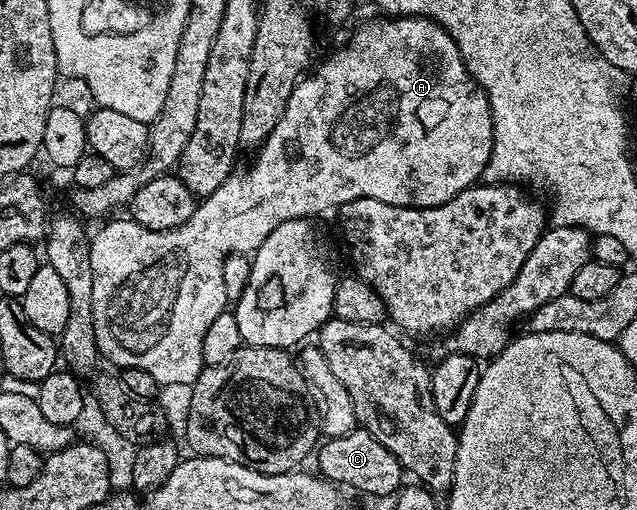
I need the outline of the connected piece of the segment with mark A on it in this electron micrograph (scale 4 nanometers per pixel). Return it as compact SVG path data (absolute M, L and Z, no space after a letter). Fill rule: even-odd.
M379 16L379 19L377 19L377 20L376 20L376 22L367 22L367 23L365 23L365 24L364 24L364 26L363 26L363 27L361 27L361 28L360 28L360 30L359 30L359 31L357 31L357 32L356 32L356 34L355 34L355 35L353 35L353 36L352 36L352 38L351 38L351 39L349 39L349 40L348 40L348 42L347 42L347 47L345 47L345 48L344 48L344 50L339 50L339 51L337 51L337 52L336 52L336 54L335 54L335 55L333 55L333 56L332 56L332 58L327 58L327 59L325 59L325 60L324 60L324 62L323 62L323 63L321 63L321 62L322 62L322 61L320 61L320 62L319 62L319 63L318 63L318 65L316 65L316 66L315 66L315 67L314 67L314 69L312 69L312 70L311 70L311 71L310 71L310 73L308 73L308 74L307 74L307 75L306 75L306 77L304 77L304 79L303 79L303 81L301 81L301 82L299 82L299 83L297 83L297 85L296 85L296 86L295 86L295 91L294 91L294 92L293 92L293 96L289 96L289 104L285 104L285 116L281 116L281 120L277 120L277 128L273 128L273 132L269 132L269 136L268 136L268 137L267 137L267 140L266 140L266 142L264 142L264 143L263 143L263 145L262 145L262 146L260 146L260 147L259 147L259 149L258 149L258 151L257 151L257 153L256 153L256 154L255 154L255 155L254 155L254 157L252 157L252 158L255 158L255 157L256 157L256 158L255 158L255 159L253 159L253 160L252 160L252 162L251 162L251 167L249 167L249 168L248 168L248 170L243 170L243 171L241 171L241 170L242 170L242 169L240 169L240 170L239 170L239 171L238 171L238 172L233 172L233 173L231 173L231 174L230 174L230 175L229 175L229 176L228 176L228 178L227 178L227 179L226 179L226 180L225 180L225 184L221 184L221 188L217 188L217 192L213 192L213 193L212 193L212 194L211 194L211 195L209 195L209 197L208 197L208 198L205 198L205 199L202 199L202 201L200 201L200 202L199 202L199 203L198 203L198 205L196 205L196 207L195 207L195 211L194 211L194 212L193 212L193 216L189 216L189 220L185 220L185 224L181 224L181 225L180 225L180 226L179 226L179 229L177 229L177 230L150 230L150 229L149 229L149 228L145 228L145 227L144 227L144 226L142 226L142 225L141 225L141 224L137 224L137 223L136 223L136 222L134 222L134 220L126 220L126 221L127 221L127 222L111 222L111 221L108 221L108 222L107 222L107 223L106 223L106 224L103 224L103 225L107 225L107 224L108 224L108 226L103 226L103 227L101 227L101 228L100 228L100 230L99 230L99 231L97 231L97 232L96 232L96 231L94 231L94 234L93 234L93 237L92 237L92 239L91 239L91 263L92 263L92 264L93 264L93 328L94 328L94 329L95 329L95 343L96 343L96 344L97 344L97 345L98 345L98 346L99 346L99 352L100 352L100 355L102 355L102 357L103 357L103 358L104 358L104 359L106 359L106 361L107 361L107 358L108 358L108 360L109 360L109 361L111 361L111 362L116 362L116 364L117 364L117 365L119 365L119 368L141 368L141 369L142 369L142 370L144 370L144 371L145 371L145 372L149 372L149 376L153 376L153 380L157 380L157 381L158 381L158 382L159 382L159 383L161 383L161 384L162 384L162 385L163 385L163 386L164 386L164 387L167 387L167 386L184 386L184 388L187 388L187 387L190 387L190 386L191 386L191 385L192 385L192 384L193 384L193 383L194 383L194 382L195 382L195 381L196 381L196 380L198 380L198 378L199 378L199 373L200 373L200 372L201 372L201 371L203 371L203 368L204 368L204 364L203 364L203 353L202 353L202 352L201 352L201 344L202 344L202 343L203 343L203 341L204 341L204 340L205 340L205 331L206 331L206 330L208 330L208 329L209 329L209 324L213 324L213 320L217 320L217 316L221 316L221 312L222 312L222 311L223 311L223 310L226 310L226 309L228 309L228 306L229 306L229 299L228 299L228 296L227 296L227 293L226 293L226 292L225 292L225 272L224 272L224 271L223 271L223 269L224 269L224 268L225 268L225 260L226 260L226 259L227 259L227 258L228 258L228 256L230 256L230 254L246 254L246 255L250 255L250 254L251 254L251 253L252 253L252 252L253 252L253 251L254 251L254 250L256 250L256 249L257 249L257 248L261 248L261 244L265 244L265 236L269 236L269 232L273 232L273 228L277 228L277 224L285 224L285 220L297 220L297 219L298 219L298 218L310 218L310 219L314 219L314 218L315 218L315 217L316 217L316 215L315 215L315 214L323 214L323 213L325 213L325 212L326 212L326 210L331 210L331 209L333 209L333 208L334 208L334 206L335 206L335 209L336 209L336 208L342 208L342 207L343 207L343 205L344 205L344 204L345 204L345 203L347 203L347 202L352 202L352 201L353 201L353 200L357 200L357 199L358 199L358 198L372 198L372 199L373 199L373 200L381 200L381 201L382 201L382 202L384 202L384 203L385 203L385 204L393 204L393 205L394 205L394 206L436 206L436 205L437 205L437 204L445 204L445 203L446 203L446 202L448 202L448 201L449 201L449 200L453 200L453 196L457 196L457 195L458 195L458 194L460 194L460 192L462 192L462 191L463 191L463 190L467 190L467 189L468 189L468 188L470 188L470 187L471 187L471 186L474 186L474 185L476 185L476 183L478 183L478 182L479 182L479 181L480 181L480 179L482 179L482 176L483 176L483 169L485 169L485 167L487 167L487 165L488 165L488 164L489 164L489 160L490 160L490 159L491 159L491 153L492 153L492 152L493 152L493 116L492 116L492 115L491 115L491 105L490 105L490 104L489 104L489 100L488 100L488 99L487 99L487 93L486 93L486 92L484 92L484 91L483 91L483 90L482 90L482 88L481 88L481 87L479 87L479 86L478 86L478 85L477 85L477 83L475 83L475 78L474 78L474 76L473 76L473 75L471 75L471 73L469 73L469 72L468 72L468 70L467 70L467 69L466 69L466 68L465 68L465 64L464 64L464 63L463 63L463 61L462 61L462 60L461 60L461 52L460 52L460 51L459 51L459 49L458 49L458 48L457 48L457 44L456 44L456 43L455 43L455 41L454 41L454 40L453 40L453 36L449 36L449 32L445 32L445 28L441 28L441 24L437 24L437 23L436 23L436 22L431 22L431 21L430 21L430 20L429 20L429 19L428 19L428 18L413 18L413 17L410 17L410 16Z

